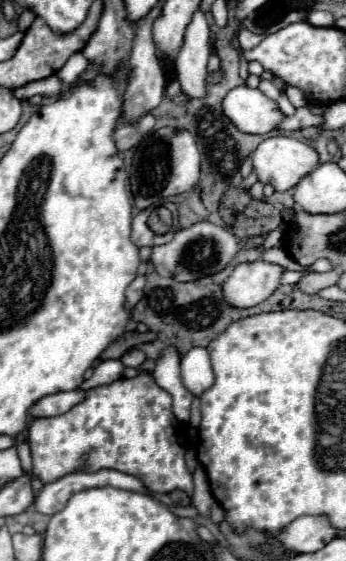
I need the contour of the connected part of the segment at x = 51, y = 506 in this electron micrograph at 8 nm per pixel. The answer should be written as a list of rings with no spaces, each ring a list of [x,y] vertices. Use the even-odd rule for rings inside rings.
[[[100,469],[94,473],[86,471],[74,471],[68,473],[52,483],[44,483],[42,489],[34,497],[34,509],[42,515],[54,515],[66,507],[68,499],[84,489],[96,489],[96,487],[118,487],[118,489],[128,489],[128,491],[146,491],[138,479],[132,475],[122,475],[120,471],[114,469]]]

